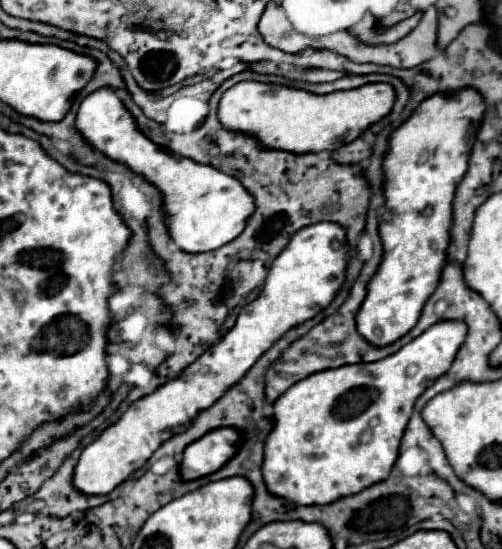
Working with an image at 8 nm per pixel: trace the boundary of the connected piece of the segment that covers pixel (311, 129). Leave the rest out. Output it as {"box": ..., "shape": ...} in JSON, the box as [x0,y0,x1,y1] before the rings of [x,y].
{"box":[218,80,396,154],"shape":[[[246,80],[224,92],[218,106],[218,118],[228,130],[256,134],[264,146],[276,150],[296,150],[296,154],[304,154],[304,150],[334,152],[340,146],[354,142],[372,124],[388,116],[394,100],[396,92],[390,84],[366,84],[354,90],[312,94],[280,84]]]}

